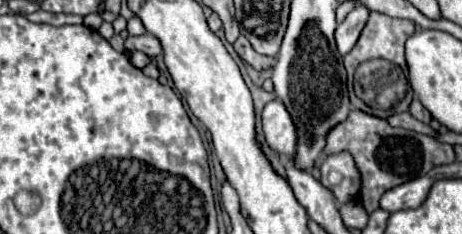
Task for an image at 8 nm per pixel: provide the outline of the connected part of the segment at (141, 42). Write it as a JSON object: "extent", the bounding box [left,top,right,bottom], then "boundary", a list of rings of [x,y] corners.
{"extent":[125,33,163,57],"boundary":[[[145,33],[145,35],[139,35],[139,37],[127,37],[127,39],[125,39],[125,47],[127,47],[129,51],[131,51],[131,49],[143,51],[143,53],[147,53],[149,57],[157,57],[157,55],[163,53],[159,39],[155,39],[155,35],[151,35],[151,33]]]}

